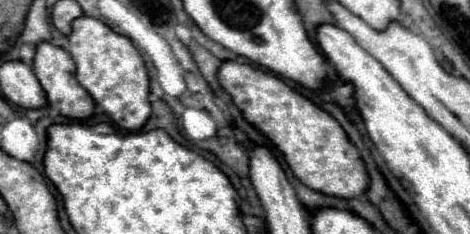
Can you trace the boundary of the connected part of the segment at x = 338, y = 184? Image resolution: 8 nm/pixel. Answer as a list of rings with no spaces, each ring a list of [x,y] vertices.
[[[223,62],[219,82],[233,96],[235,106],[243,112],[247,122],[259,128],[283,152],[293,174],[305,186],[337,198],[357,198],[367,192],[369,174],[365,162],[355,144],[347,138],[347,132],[329,112],[293,90],[279,76],[251,64]]]

